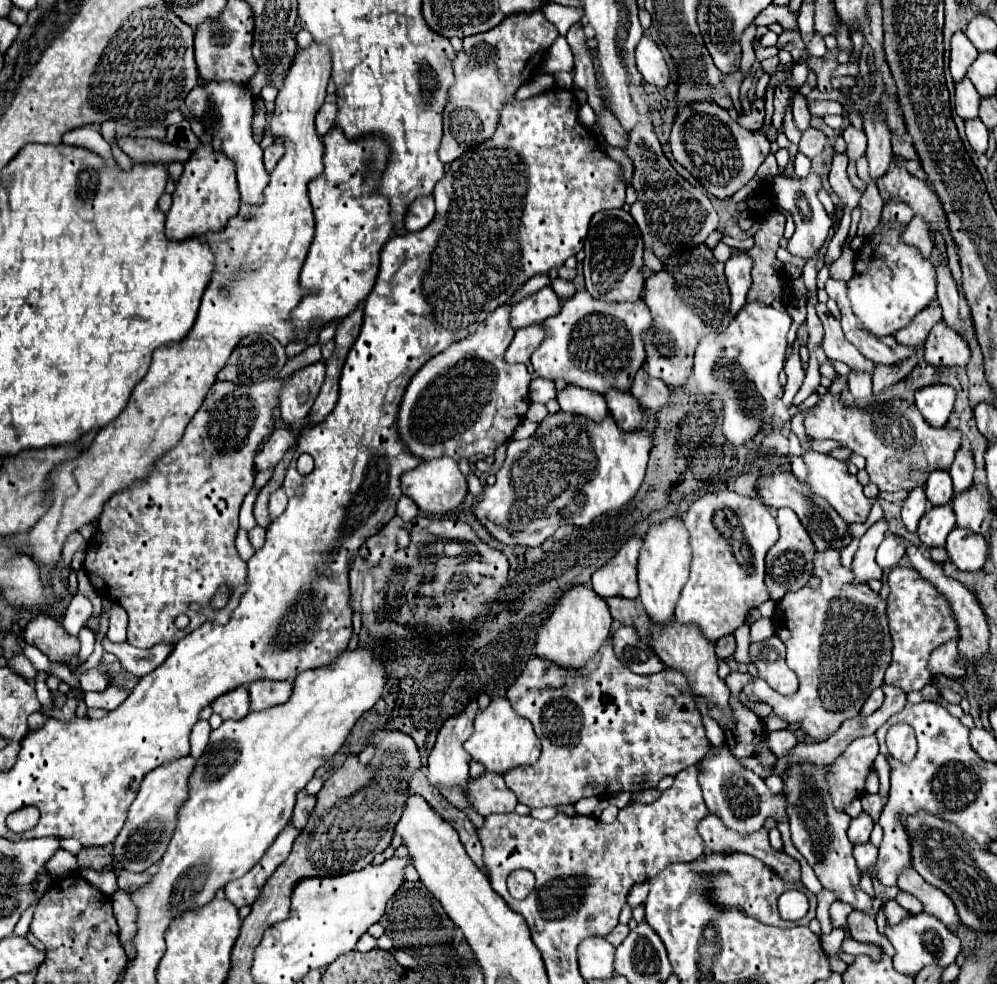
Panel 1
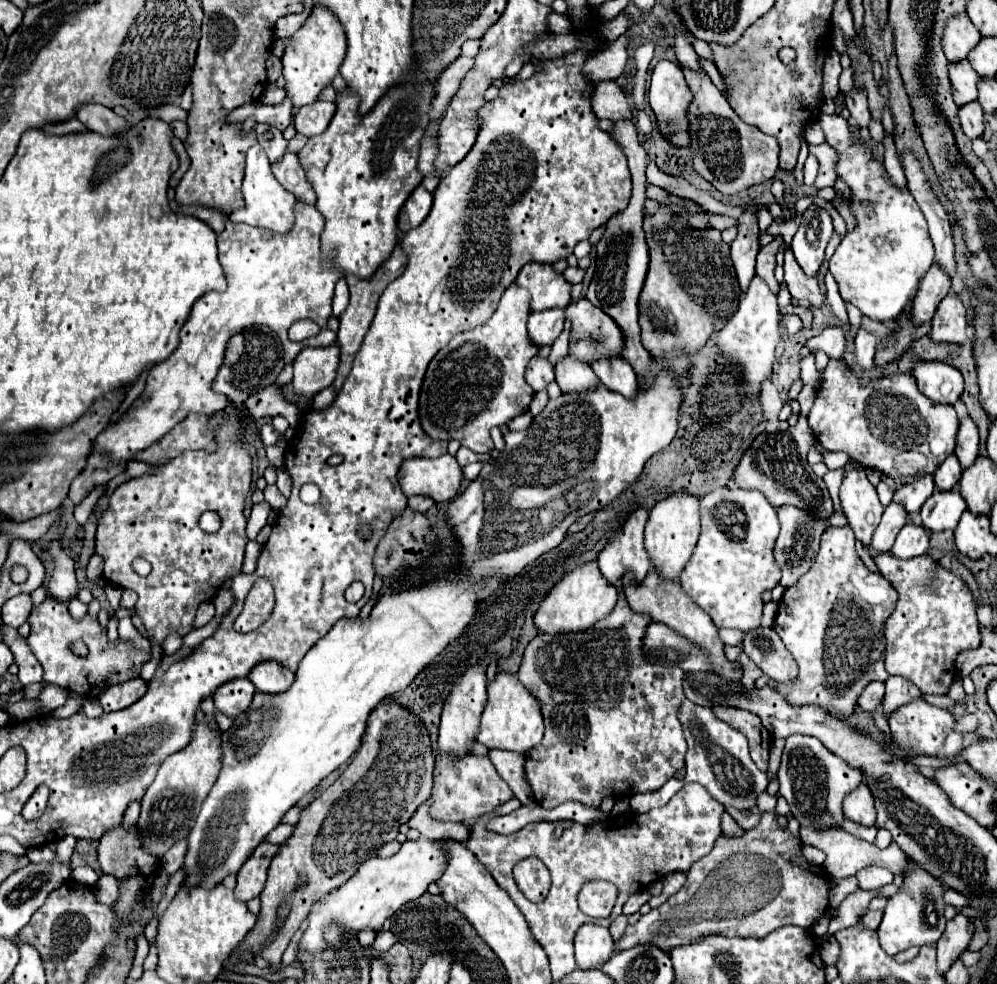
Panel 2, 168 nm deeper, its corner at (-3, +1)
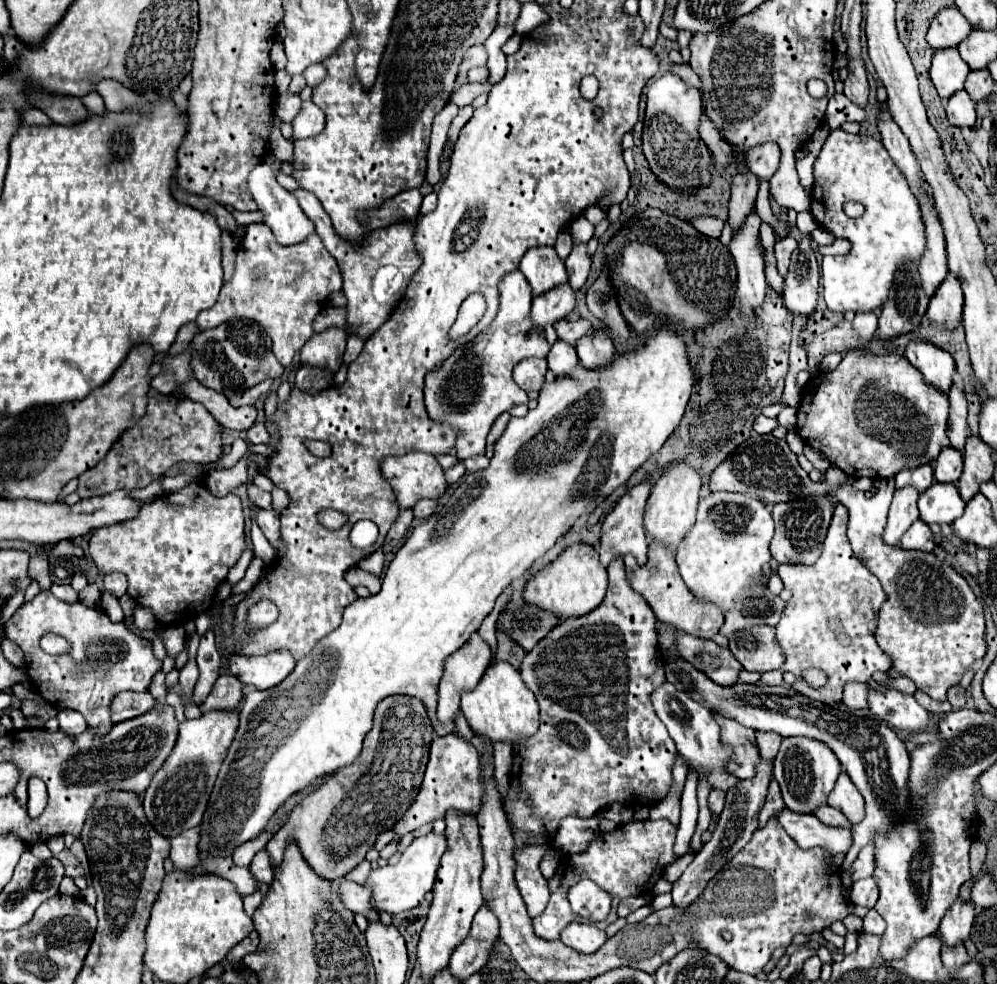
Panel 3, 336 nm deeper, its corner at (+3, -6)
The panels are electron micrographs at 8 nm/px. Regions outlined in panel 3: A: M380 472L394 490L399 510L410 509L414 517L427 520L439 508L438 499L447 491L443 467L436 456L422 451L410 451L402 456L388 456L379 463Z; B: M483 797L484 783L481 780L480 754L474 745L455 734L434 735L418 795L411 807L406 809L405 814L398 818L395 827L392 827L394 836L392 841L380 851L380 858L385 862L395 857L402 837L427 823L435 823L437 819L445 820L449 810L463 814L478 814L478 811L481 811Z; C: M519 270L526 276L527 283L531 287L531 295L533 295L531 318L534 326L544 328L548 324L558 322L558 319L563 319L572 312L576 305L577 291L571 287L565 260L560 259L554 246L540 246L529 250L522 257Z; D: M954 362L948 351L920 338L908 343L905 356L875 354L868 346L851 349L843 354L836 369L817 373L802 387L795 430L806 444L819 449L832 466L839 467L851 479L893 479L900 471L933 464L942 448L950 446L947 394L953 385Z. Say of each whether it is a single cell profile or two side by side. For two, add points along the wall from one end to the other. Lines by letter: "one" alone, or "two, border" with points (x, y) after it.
A: two, border (436, 500), (434, 498), (421, 498), (411, 509)
B: one
C: two, border (568, 282), (556, 285), (533, 298)
D: two, border (905, 355), (905, 358), (927, 382), (946, 394)

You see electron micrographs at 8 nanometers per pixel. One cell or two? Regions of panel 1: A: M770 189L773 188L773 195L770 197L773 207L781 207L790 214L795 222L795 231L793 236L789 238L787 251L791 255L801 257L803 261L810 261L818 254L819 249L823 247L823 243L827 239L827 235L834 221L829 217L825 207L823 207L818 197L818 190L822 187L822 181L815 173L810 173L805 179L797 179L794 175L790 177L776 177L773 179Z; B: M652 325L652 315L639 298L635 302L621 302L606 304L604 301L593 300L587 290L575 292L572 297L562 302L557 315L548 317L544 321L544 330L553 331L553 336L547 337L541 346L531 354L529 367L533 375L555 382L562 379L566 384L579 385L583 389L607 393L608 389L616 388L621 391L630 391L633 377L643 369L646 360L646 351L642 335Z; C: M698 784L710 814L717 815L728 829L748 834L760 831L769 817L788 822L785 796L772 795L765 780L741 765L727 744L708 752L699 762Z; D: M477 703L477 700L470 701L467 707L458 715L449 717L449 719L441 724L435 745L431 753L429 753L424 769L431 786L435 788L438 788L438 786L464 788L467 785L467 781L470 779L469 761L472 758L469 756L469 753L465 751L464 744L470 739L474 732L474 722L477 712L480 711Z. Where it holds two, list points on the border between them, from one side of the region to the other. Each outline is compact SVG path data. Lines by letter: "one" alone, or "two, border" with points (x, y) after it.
A: one
B: one
C: one
D: one

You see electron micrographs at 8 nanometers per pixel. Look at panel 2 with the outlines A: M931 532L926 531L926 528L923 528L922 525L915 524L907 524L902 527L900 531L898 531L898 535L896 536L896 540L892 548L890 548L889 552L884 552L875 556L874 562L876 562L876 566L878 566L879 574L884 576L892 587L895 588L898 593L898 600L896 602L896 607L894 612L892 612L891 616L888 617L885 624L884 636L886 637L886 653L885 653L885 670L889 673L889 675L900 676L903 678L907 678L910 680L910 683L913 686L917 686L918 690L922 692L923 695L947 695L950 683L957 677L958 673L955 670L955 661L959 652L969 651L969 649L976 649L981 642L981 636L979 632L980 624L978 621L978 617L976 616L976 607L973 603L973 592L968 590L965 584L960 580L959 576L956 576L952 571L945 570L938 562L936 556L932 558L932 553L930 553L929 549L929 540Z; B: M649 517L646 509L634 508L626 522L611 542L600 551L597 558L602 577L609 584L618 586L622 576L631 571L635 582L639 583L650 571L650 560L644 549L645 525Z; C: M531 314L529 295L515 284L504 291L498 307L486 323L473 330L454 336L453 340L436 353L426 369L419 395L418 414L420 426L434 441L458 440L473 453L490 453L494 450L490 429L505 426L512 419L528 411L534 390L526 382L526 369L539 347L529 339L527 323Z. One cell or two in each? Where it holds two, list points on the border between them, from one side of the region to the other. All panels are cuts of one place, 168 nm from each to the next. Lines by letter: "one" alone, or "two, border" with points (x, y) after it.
A: two, border (888, 553), (900, 558), (930, 553)
B: one
C: one

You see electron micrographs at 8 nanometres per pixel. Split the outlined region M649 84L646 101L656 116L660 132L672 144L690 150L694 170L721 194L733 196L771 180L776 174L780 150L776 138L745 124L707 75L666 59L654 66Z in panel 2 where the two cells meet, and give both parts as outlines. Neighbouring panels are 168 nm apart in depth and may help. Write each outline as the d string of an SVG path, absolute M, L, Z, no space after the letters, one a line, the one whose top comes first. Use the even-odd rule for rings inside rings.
M660 60L654 70L652 70L650 88L647 89L646 101L650 103L651 109L658 121L657 126L660 132L672 144L676 146L689 147L689 124L687 122L687 110L691 105L693 94L689 90L688 84L683 74L683 67L671 62L670 60Z
M689 68L683 74L693 99L687 110L691 164L701 178L725 196L733 196L756 184L771 180L779 169L779 144L776 138L738 117L727 96L719 92L710 78Z

